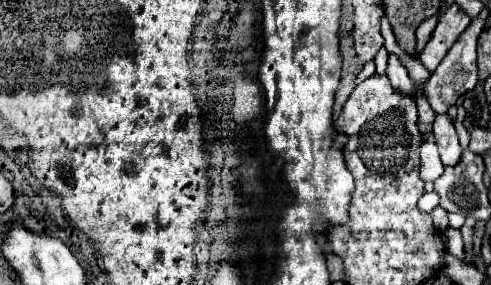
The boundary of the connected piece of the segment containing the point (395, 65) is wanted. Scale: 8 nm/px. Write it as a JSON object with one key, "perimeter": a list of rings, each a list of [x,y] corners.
{"perimeter":[[[389,55],[387,59],[387,77],[391,81],[391,85],[407,95],[415,95],[415,87],[413,87],[413,81],[409,79],[407,75],[407,69],[405,65],[399,61],[397,55]]]}

